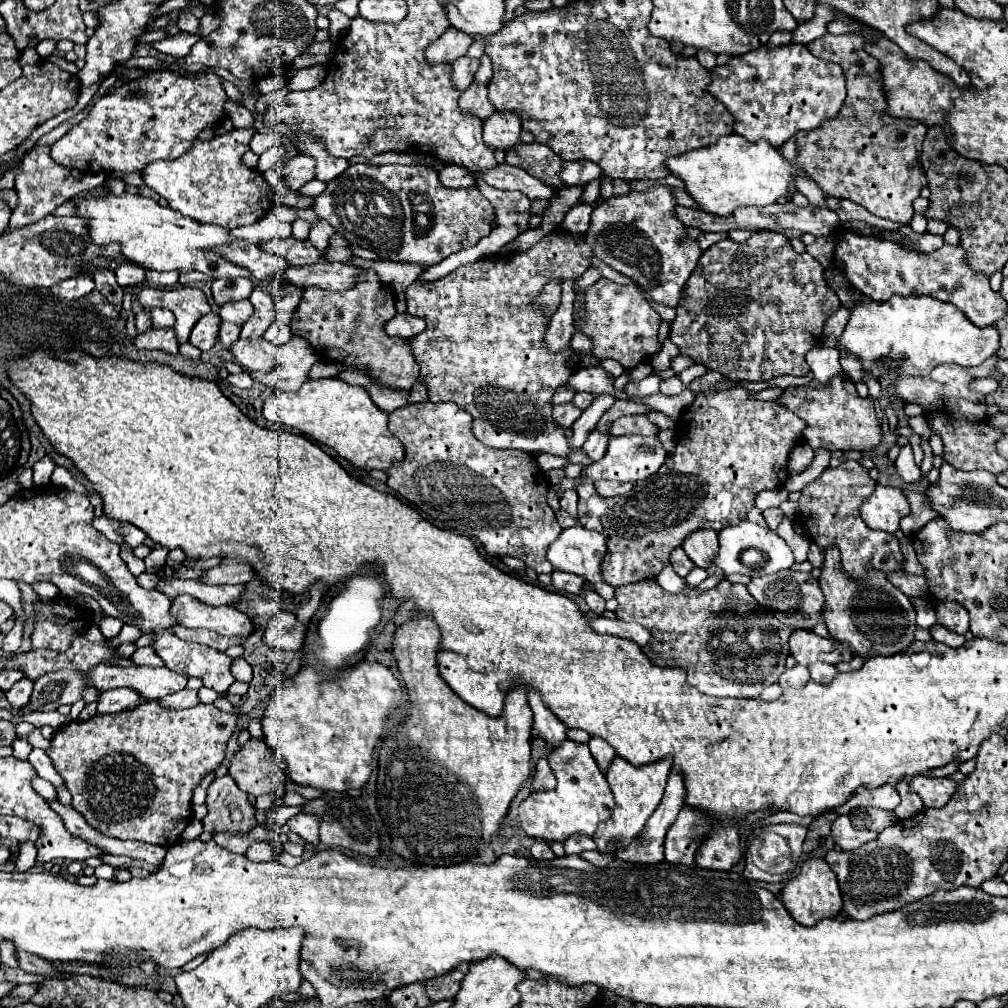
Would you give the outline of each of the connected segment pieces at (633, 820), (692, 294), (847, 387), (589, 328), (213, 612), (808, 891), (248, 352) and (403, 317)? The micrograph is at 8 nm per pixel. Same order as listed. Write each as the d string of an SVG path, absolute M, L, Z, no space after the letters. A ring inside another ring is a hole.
M621 757L613 759L611 769L605 773L605 777L615 795L615 809L613 809L611 819L607 823L599 823L599 827L593 835L593 841L597 843L599 853L615 855L619 849L631 845L631 841L639 835L639 831L643 829L647 819L657 809L657 805L663 797L663 789L665 789L669 773L671 773L671 759L667 759L667 757L657 763L643 765L643 767L633 767L631 763L627 763ZM609 843L613 843L613 847Z
M757 231L753 233L745 243L735 243L731 239L723 239L715 245L711 245L699 259L695 271L691 273L691 279L687 281L687 287L683 289L683 295L681 295L681 301L679 301L679 307L677 307L677 319L671 323L671 333L669 333L669 339L681 349L683 355L689 355L695 363L701 363L705 365L707 369L713 369L713 371L719 371L723 373L727 379L733 379L733 381L769 381L771 377L777 377L777 375L795 375L795 377L803 377L807 375L811 369L807 367L807 361L805 361L805 355L811 347L815 347L819 341L821 341L821 333L823 333L823 323L825 319L839 307L839 299L835 295L835 291L831 287L827 287L825 283L825 275L823 275L823 267L809 255L809 253L795 253L791 243L787 241L785 235L779 235L779 233L771 233L771 231Z
M837 375L831 385L809 383L803 387L785 389L781 403L795 411L803 421L807 421L807 429L803 431L805 441L817 449L827 447L829 451L871 451L883 441L883 429L875 413L873 399L861 399L855 391L853 381L847 375Z
M601 277L593 285L589 285L583 293L575 293L573 327L577 333L583 333L591 339L593 355L597 359L615 359L625 369L635 367L637 363L645 361L645 357L661 349L657 339L659 325L661 325L659 313L643 297L637 285L617 285ZM579 311L583 311L585 315L579 317L577 315Z
M179 595L171 603L171 617L183 627L211 629L221 635L241 637L253 633L251 619L231 605L213 607L193 595Z
M807 859L801 865L799 875L795 875L791 881L785 883L781 891L781 901L785 909L791 913L791 917L801 925L815 925L819 919L835 917L841 911L841 891L837 885L837 877L831 871L829 863L825 859Z
M239 339L231 347L231 355L247 371L271 371L275 367L275 345L265 339Z
M397 313L385 325L387 335L401 337L401 339L411 339L411 337L423 333L423 329L425 329L425 321L419 319L419 317L415 317L415 315L409 315L409 313Z

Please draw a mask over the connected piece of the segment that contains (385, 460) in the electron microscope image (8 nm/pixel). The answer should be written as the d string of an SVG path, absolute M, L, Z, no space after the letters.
M315 379L303 383L295 393L273 393L265 401L263 413L271 423L297 429L301 435L335 449L337 455L365 471L387 469L405 457L403 443L387 431L389 415L373 403L367 389L341 379Z

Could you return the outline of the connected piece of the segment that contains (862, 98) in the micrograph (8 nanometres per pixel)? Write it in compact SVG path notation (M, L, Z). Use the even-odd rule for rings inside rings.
M827 33L807 45L813 55L843 67L847 77L847 97L835 119L813 131L801 131L795 135L799 145L797 163L805 167L825 195L855 201L869 213L895 223L911 223L913 201L927 185L925 171L921 167L921 143L925 139L927 125L909 121L905 131L897 129L903 121L891 119L885 111L887 97L881 63L865 51L865 45L865 37L855 33Z

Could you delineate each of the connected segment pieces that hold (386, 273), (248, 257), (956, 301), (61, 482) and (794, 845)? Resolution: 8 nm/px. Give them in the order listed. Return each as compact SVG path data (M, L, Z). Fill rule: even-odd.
M353 255L353 259L349 261L349 265L375 269L377 275L379 275L379 279L385 281L385 285L391 285L397 293L405 293L407 287L417 279L417 275L425 271L425 269L409 265L409 263L391 263L391 261L385 261L385 259L367 261L367 259L361 259L357 255Z
M233 241L229 245L221 245L217 247L217 253L227 257L229 261L243 265L247 269L251 269L251 281L255 287L263 287L265 291L269 291L275 299L281 297L283 293L287 293L289 289L295 289L293 285L287 285L285 281L285 267L287 261L279 255L273 253L265 253L259 247L255 247L253 243L247 241ZM273 277L275 281L271 285L261 285L263 279Z
M839 229L835 235L835 263L853 287L873 301L887 301L891 295L929 295L953 303L977 327L995 325L995 321L1007 313L1007 301L1001 299L999 291L989 287L987 275L979 275L979 271L971 271L971 267L963 263L967 251L959 245L945 245L933 253L921 253L895 241L875 235L865 237L847 229Z
M57 465L57 467L55 467L55 471L53 471L53 475L51 475L51 483L53 483L53 485L59 485L59 487L67 487L67 489L71 489L71 491L75 491L75 493L87 495L87 487L85 487L83 483L79 483L77 477L75 477L67 467L63 467L63 465Z
M769 825L767 831L775 831L779 833L791 847L791 861L795 863L801 855L801 845L805 841L805 833L807 833L807 827L801 827L801 825Z

